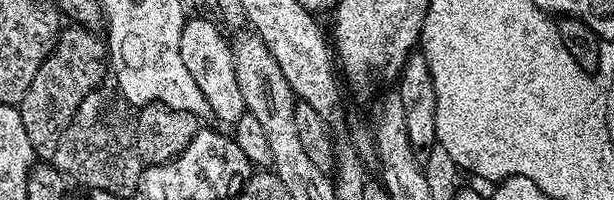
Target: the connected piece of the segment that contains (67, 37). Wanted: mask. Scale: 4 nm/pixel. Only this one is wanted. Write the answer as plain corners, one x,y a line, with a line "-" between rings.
68,28
60,33
52,53
38,67
18,106
30,147
40,159
50,159
54,151
58,151
58,143
66,127
70,127
82,99
86,99
93,89
101,88
105,84
104,76
107,78
110,73
107,44
101,38
99,41
91,29

